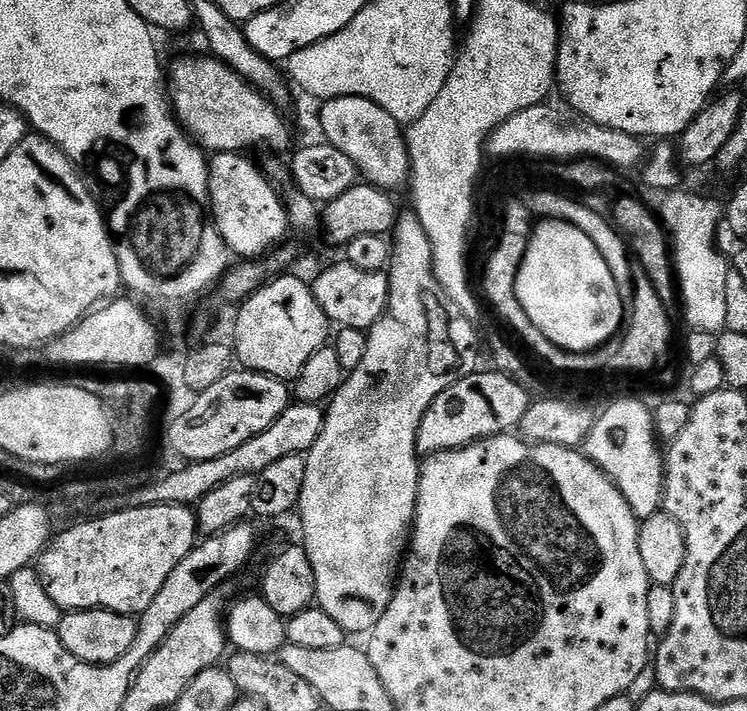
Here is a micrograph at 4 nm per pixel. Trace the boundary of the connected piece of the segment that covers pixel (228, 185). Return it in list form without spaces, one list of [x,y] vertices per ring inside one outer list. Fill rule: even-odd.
[[[217,152],[208,160],[208,203],[212,223],[229,253],[252,262],[264,258],[260,256],[283,243],[284,235],[289,235],[290,229],[283,195],[264,175],[261,165],[251,164],[248,158],[239,152]]]

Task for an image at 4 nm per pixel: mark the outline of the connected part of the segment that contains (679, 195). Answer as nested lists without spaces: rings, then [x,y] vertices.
[[[685,190],[669,191],[663,198],[664,200],[664,216],[662,212],[662,223],[670,233],[670,244],[674,249],[674,267],[676,270],[676,278],[680,289],[680,296],[682,304],[684,300],[684,316],[688,324],[688,328],[697,332],[706,333],[720,333],[727,327],[726,313],[727,313],[727,301],[726,301],[726,285],[727,285],[727,273],[730,269],[729,261],[726,259],[723,251],[718,247],[718,233],[722,228],[722,204],[719,204],[716,200],[711,200],[708,196],[699,196],[696,192],[684,192]]]

